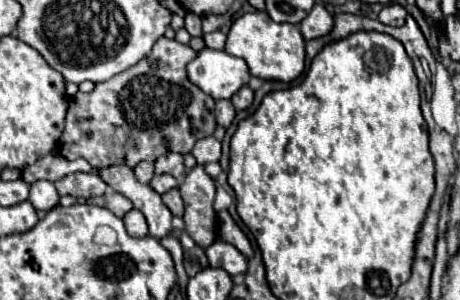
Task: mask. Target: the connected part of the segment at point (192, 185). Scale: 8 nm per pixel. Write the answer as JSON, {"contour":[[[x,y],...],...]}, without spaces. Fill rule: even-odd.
{"contour":[[[198,164],[194,166],[184,182],[180,184],[180,194],[186,206],[184,222],[188,236],[202,248],[208,248],[216,240],[216,212],[212,208],[216,184]]]}

